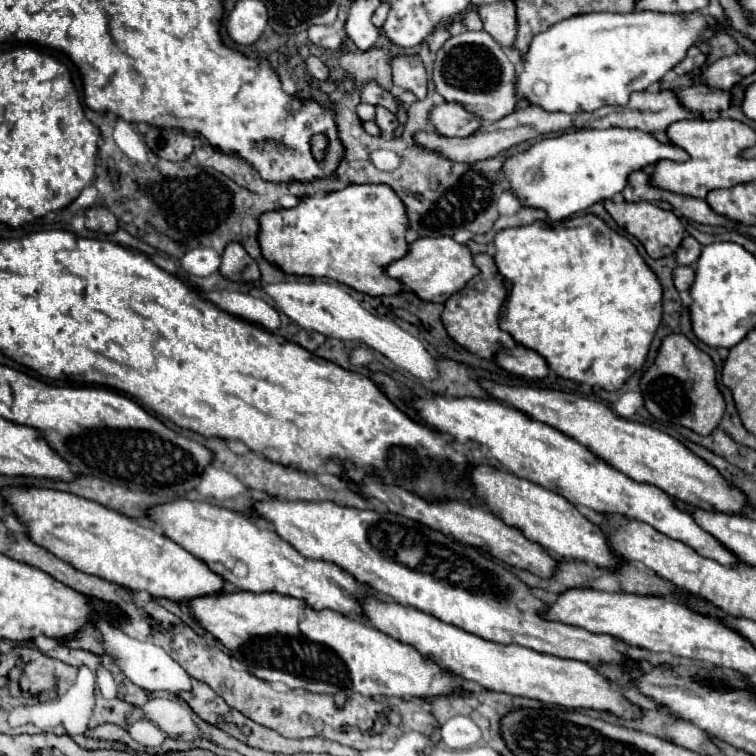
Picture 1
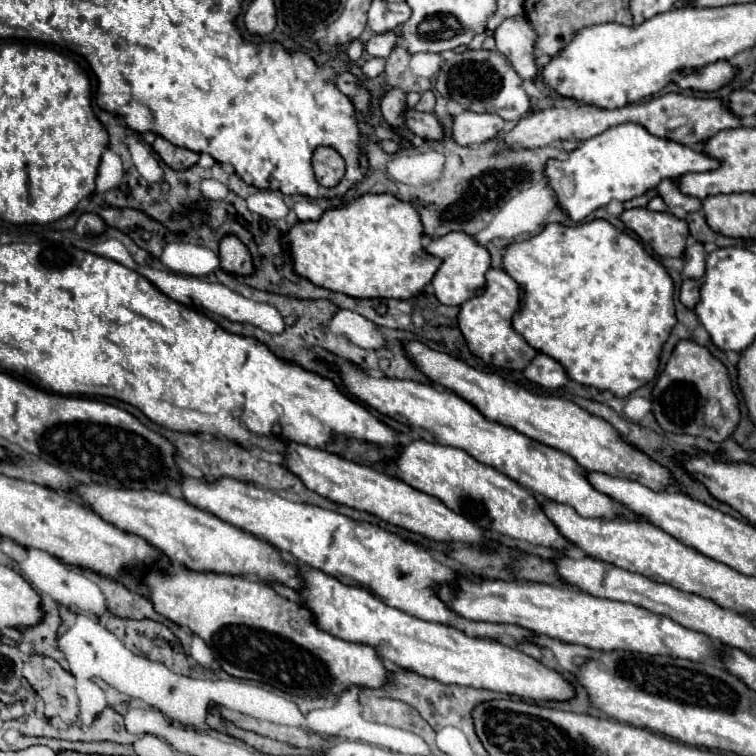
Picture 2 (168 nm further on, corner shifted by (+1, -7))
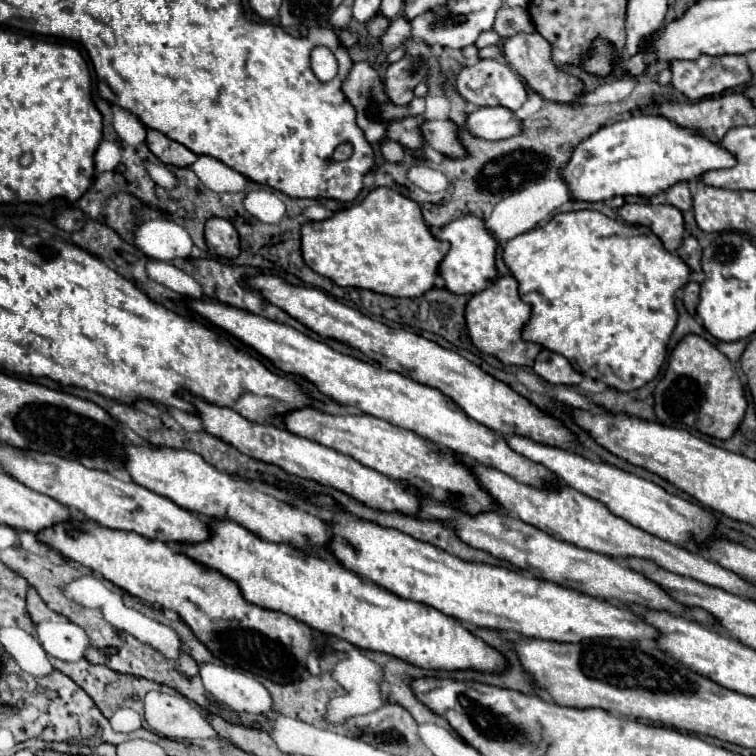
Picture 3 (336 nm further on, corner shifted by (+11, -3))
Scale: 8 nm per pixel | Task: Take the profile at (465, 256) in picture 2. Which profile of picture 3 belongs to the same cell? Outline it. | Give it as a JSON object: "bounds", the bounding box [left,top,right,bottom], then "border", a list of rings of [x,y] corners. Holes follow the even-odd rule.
{"bounds":[436,214,496,294],"border":[[[466,214],[464,218],[452,220],[436,234],[436,238],[450,242],[450,250],[438,266],[438,276],[444,280],[444,288],[448,288],[448,292],[476,294],[494,282],[496,278],[496,266],[494,266],[496,240],[488,234],[484,220],[480,216]]]}

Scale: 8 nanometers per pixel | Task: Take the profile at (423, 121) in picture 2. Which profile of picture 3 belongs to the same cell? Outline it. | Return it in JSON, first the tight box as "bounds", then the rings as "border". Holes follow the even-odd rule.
{"bounds":[420,120,466,158],"border":[[[424,120],[420,124],[420,132],[424,138],[424,144],[432,146],[444,156],[450,158],[462,158],[466,152],[456,136],[456,126],[450,120]]]}

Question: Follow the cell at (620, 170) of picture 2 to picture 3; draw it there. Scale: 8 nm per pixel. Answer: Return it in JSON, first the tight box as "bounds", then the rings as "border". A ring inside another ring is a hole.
{"bounds":[560,114,734,202],"border":[[[634,114],[630,118],[616,120],[614,124],[606,124],[582,140],[574,148],[568,164],[560,170],[560,178],[568,184],[572,200],[598,202],[628,194],[652,198],[680,180],[688,182],[700,178],[700,174],[708,170],[732,168],[734,164],[734,156],[718,144],[680,128],[662,116]]]}

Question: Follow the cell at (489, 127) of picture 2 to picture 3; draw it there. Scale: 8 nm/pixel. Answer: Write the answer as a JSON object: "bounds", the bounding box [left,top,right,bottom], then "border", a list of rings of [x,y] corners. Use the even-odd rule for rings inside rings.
{"bounds":[466,108,520,140],"border":[[[478,108],[466,116],[466,130],[484,140],[502,140],[520,134],[520,120],[508,108]]]}

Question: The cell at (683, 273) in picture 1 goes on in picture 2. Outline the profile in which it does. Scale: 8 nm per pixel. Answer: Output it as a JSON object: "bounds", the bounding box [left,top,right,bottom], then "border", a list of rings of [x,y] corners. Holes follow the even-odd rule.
{"bounds":[680,280,702,308],"border":[[[684,280],[682,282],[682,288],[680,288],[680,302],[686,306],[686,308],[692,308],[698,304],[700,300],[700,286],[702,282],[700,280]]]}

